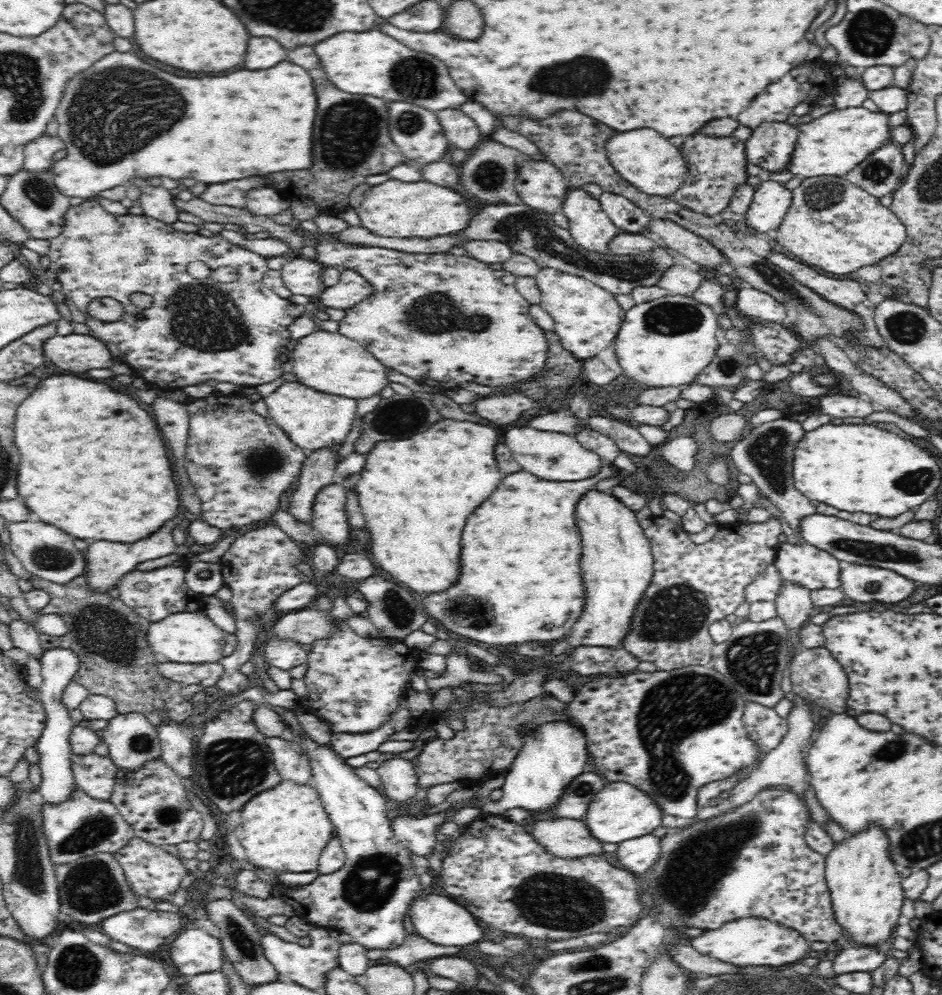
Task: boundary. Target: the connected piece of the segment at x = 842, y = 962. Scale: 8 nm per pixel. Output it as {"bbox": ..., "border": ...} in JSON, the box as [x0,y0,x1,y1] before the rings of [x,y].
{"bbox":[833,945,885,974],"border":[[[859,945],[840,950],[833,960],[836,974],[871,972],[884,962],[885,948],[880,945]]]}

